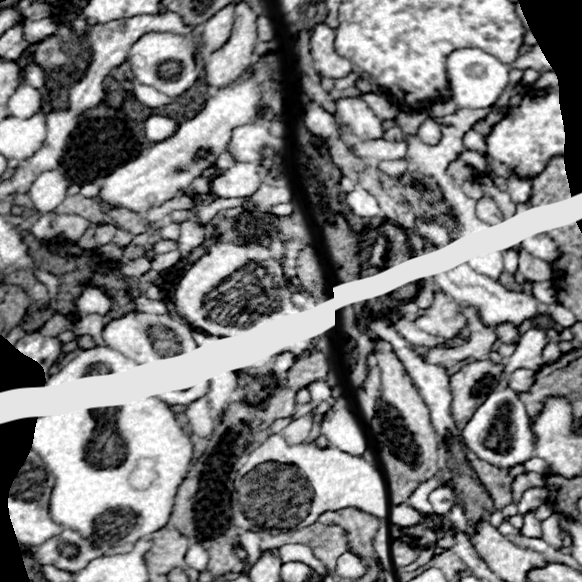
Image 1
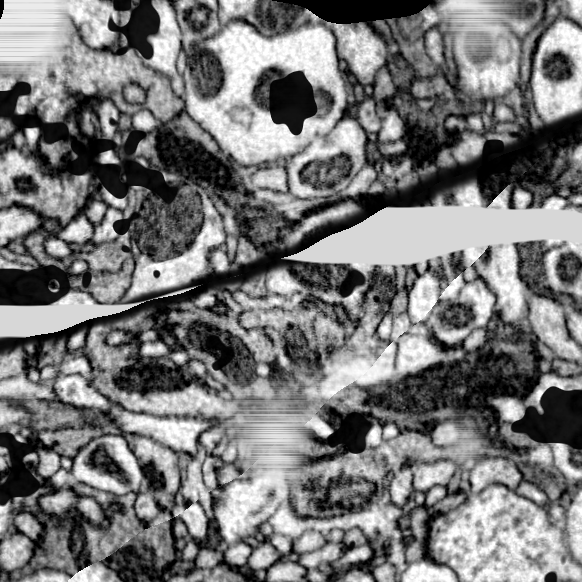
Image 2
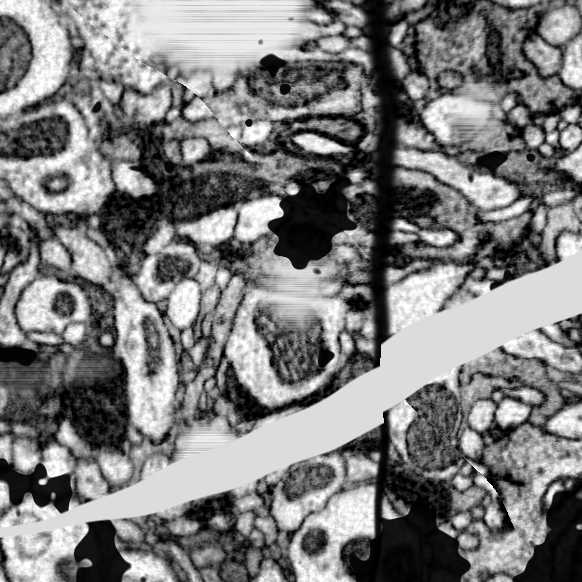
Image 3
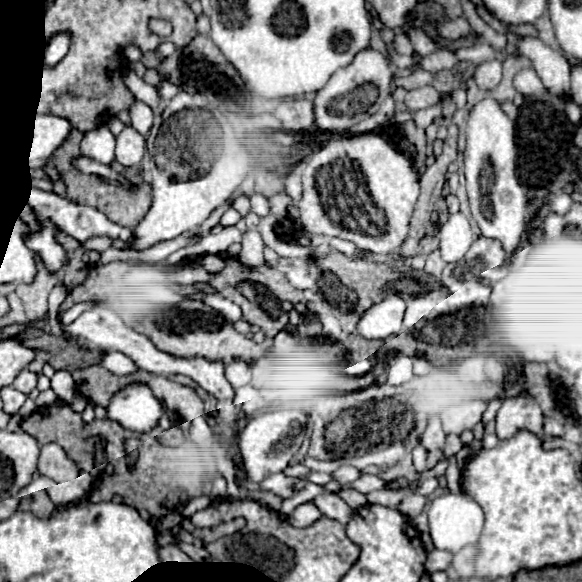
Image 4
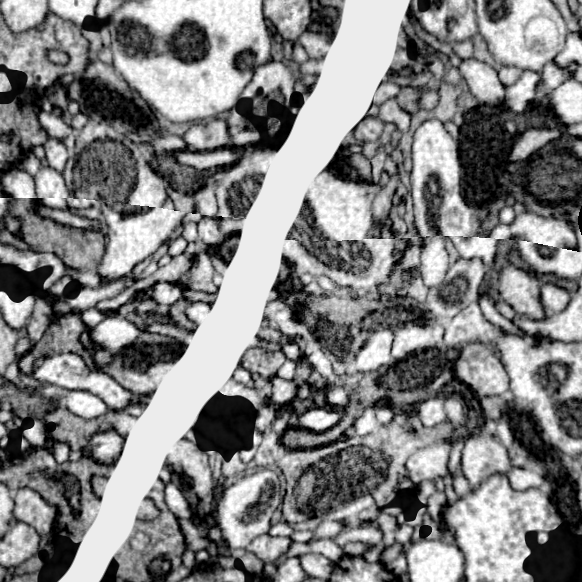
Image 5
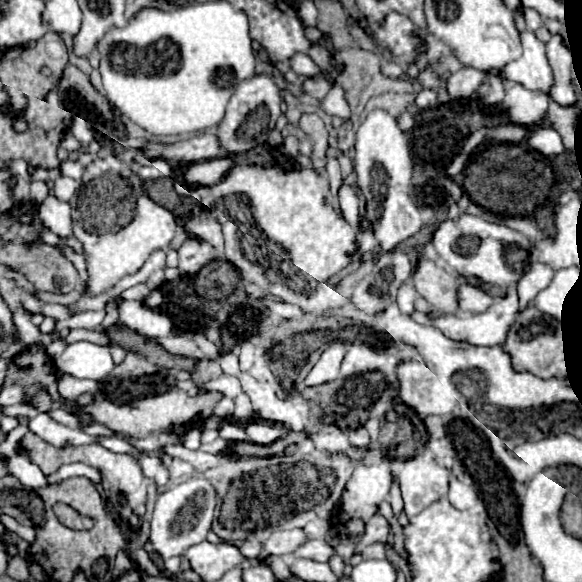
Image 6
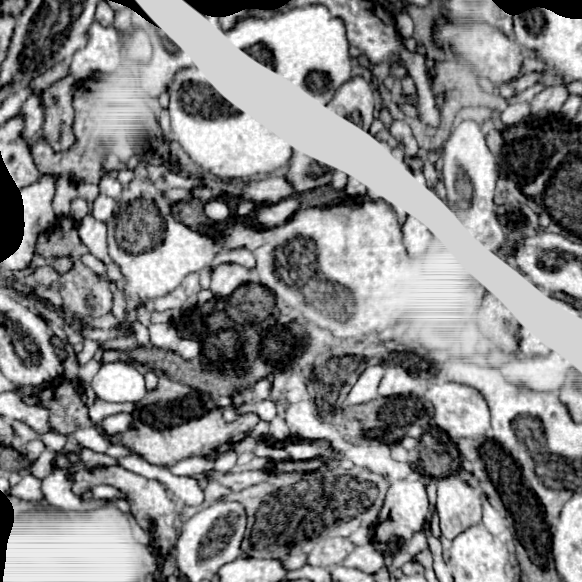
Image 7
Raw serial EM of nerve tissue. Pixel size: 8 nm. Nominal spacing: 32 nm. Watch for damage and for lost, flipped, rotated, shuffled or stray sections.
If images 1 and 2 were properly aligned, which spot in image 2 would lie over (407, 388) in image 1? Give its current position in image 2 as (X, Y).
(184, 408)

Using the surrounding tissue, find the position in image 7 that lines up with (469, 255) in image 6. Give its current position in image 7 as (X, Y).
(555, 272)

